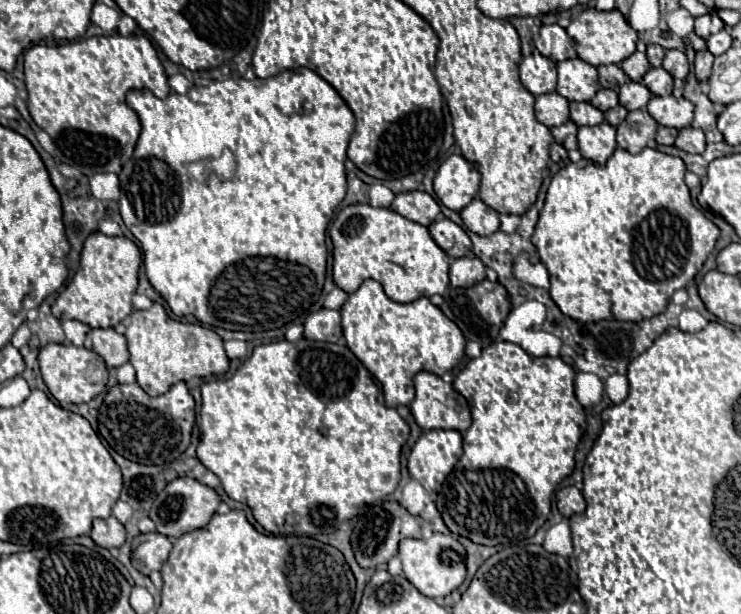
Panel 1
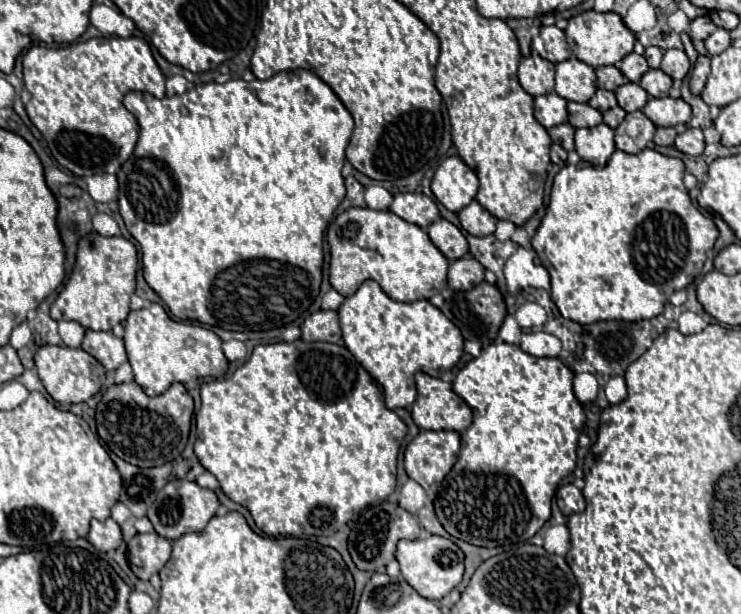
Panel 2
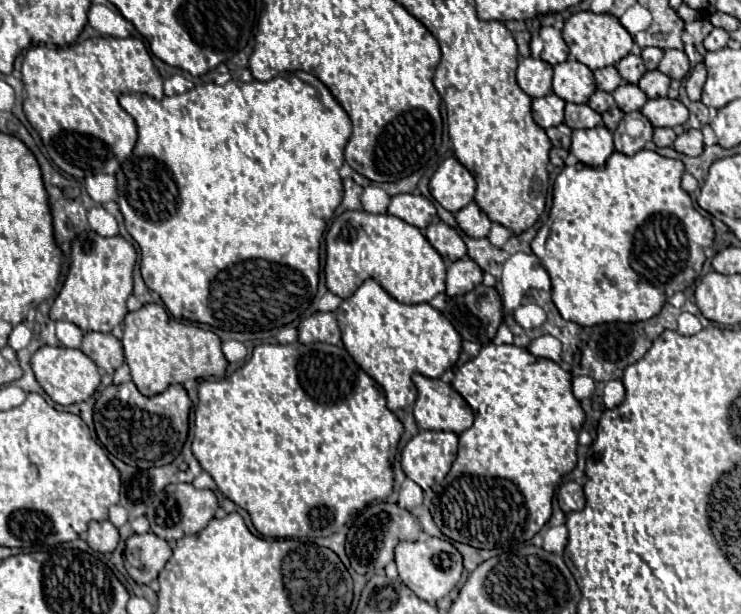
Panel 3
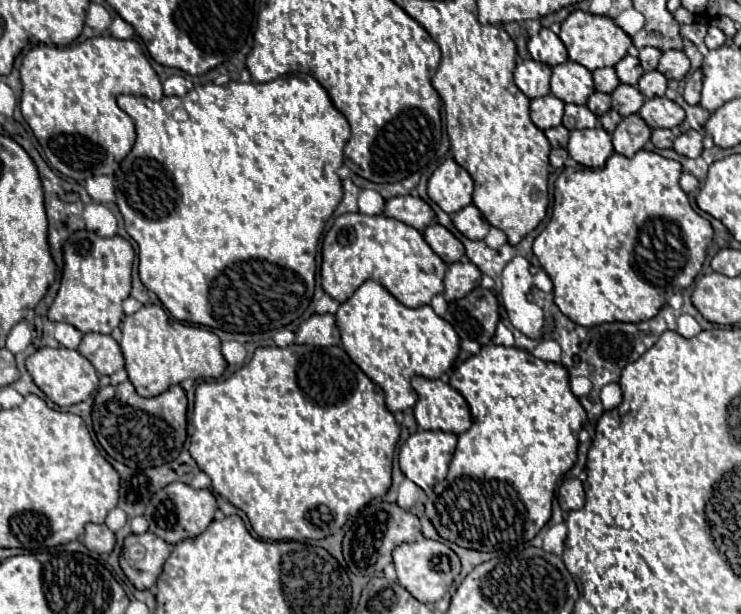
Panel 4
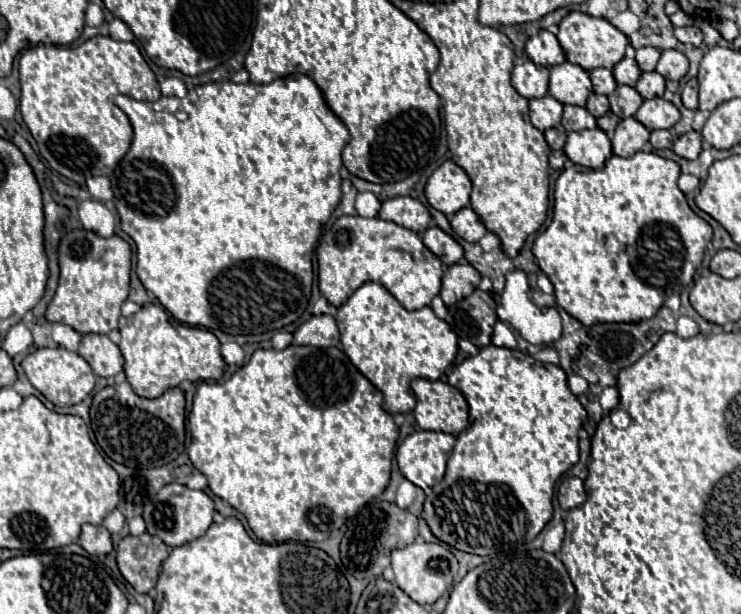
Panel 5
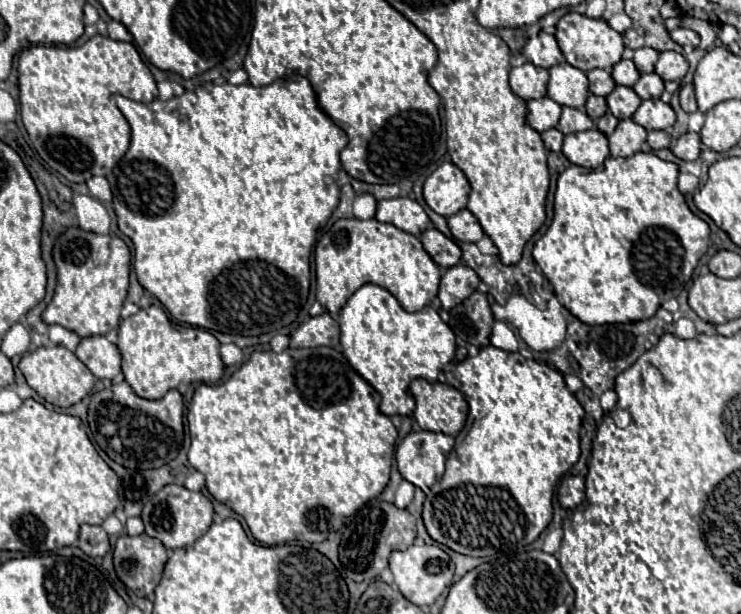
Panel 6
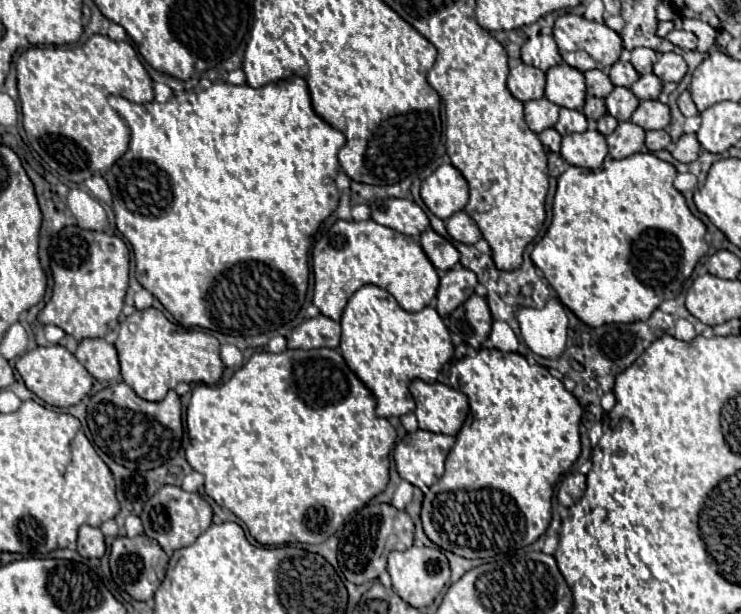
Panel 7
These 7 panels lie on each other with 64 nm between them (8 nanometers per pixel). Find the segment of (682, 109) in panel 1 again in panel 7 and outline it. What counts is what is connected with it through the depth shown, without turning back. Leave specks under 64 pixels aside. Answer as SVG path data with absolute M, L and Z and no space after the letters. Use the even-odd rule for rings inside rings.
M644 100L630 120L644 130L664 130L670 124L670 108L660 100Z

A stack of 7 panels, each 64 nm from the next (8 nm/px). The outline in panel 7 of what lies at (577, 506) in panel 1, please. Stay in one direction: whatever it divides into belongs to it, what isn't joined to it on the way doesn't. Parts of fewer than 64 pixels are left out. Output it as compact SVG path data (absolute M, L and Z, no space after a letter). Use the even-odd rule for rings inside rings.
M566 474L560 482L560 490L558 490L558 500L562 506L570 508L572 504L576 504L582 494L586 490L586 476L582 474Z

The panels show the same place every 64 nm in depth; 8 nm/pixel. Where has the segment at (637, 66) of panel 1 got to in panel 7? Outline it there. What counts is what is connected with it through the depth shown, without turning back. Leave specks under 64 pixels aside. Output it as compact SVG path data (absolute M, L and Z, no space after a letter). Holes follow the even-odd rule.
M616 62L614 66L612 66L612 70L610 70L610 80L612 80L612 84L614 86L626 86L626 88L630 88L636 80L638 80L638 72L634 70L634 66L630 64L630 62Z

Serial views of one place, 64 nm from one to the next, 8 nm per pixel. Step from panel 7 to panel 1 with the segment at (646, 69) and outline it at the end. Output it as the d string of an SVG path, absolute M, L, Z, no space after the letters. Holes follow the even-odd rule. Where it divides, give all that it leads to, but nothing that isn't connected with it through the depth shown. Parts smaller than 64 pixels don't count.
M658 44L648 46L648 50L646 50L646 56L648 56L648 60L650 60L652 66L660 66L662 60L664 60L664 54L666 54L666 50L662 46L658 46Z

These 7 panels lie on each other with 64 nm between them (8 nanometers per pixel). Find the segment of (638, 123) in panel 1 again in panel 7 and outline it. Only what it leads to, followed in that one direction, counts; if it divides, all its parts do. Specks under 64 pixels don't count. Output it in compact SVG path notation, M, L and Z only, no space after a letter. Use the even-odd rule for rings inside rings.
M630 120L620 122L618 128L606 138L608 148L610 148L610 156L612 158L626 158L626 156L640 152L644 146L644 136L646 136L646 132L640 126L632 124Z

